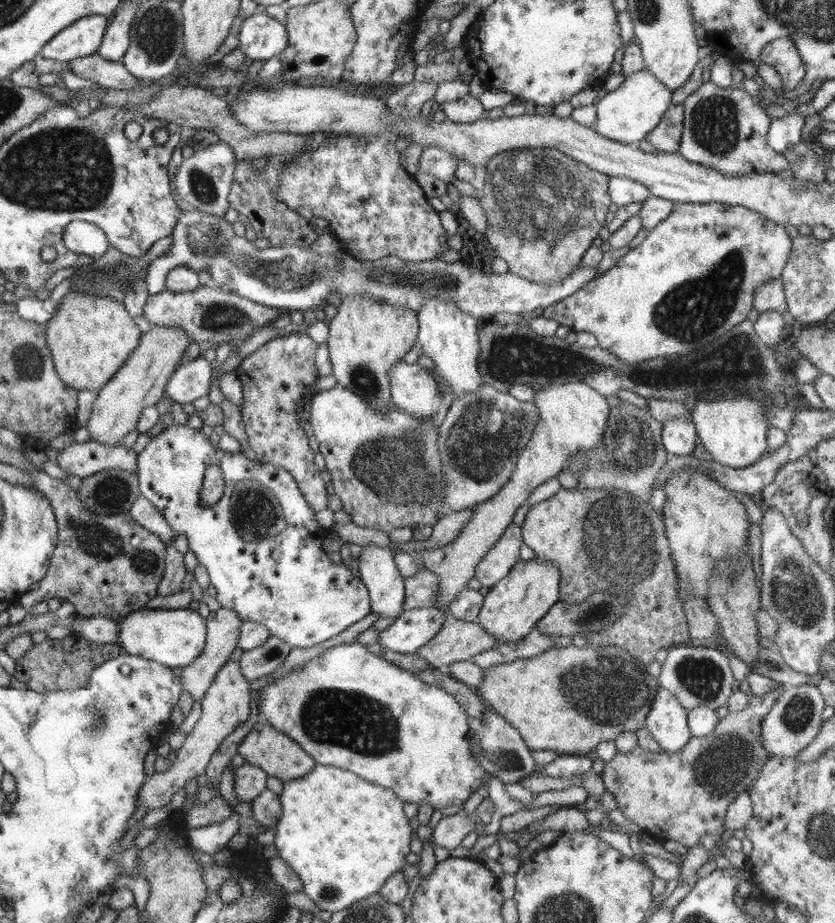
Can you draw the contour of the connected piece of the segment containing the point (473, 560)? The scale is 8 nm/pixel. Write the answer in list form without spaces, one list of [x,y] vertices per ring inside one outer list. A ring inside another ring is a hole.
[[[584,382],[542,387],[536,392],[532,402],[539,409],[539,424],[535,425],[529,444],[519,454],[516,469],[508,482],[493,498],[471,509],[472,517],[452,542],[428,551],[419,551],[424,556],[425,568],[434,572],[440,580],[438,597],[431,606],[434,610],[445,614],[444,610],[450,606],[450,602],[464,588],[468,588],[468,582],[474,578],[474,570],[482,556],[486,556],[490,546],[498,542],[506,526],[512,523],[516,511],[528,503],[530,494],[537,486],[564,471],[569,464],[568,459],[576,452],[592,451],[592,448],[598,447],[599,443],[602,443],[603,435],[606,435],[611,408],[606,397]]]

